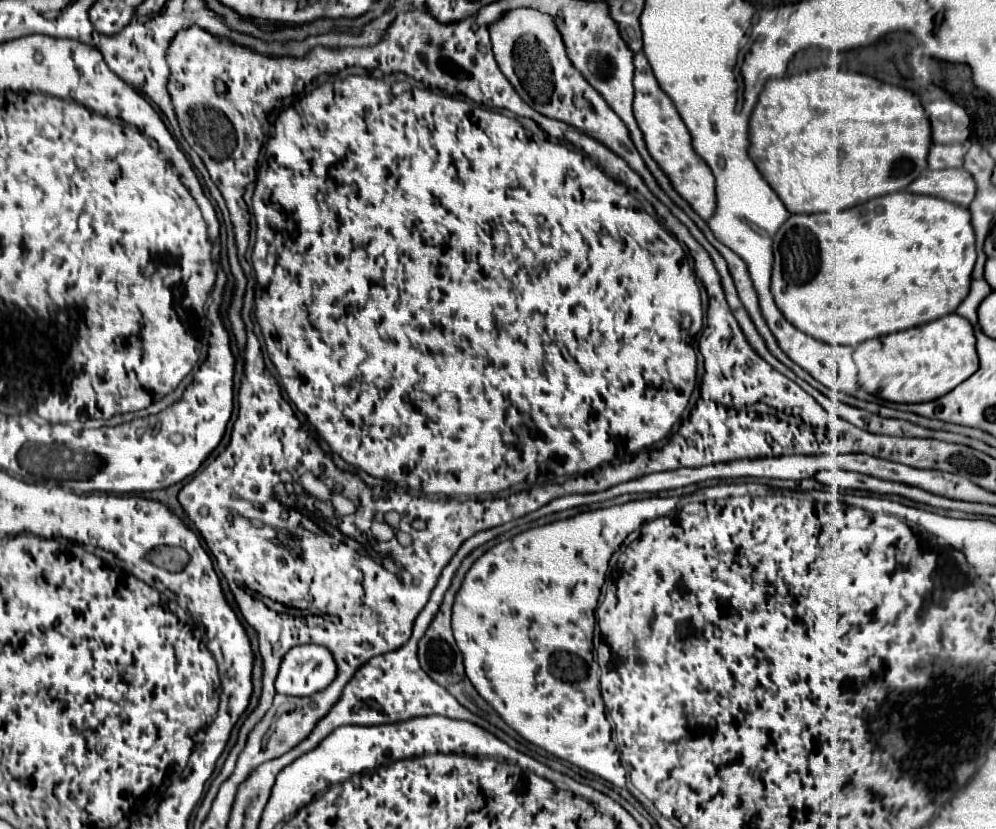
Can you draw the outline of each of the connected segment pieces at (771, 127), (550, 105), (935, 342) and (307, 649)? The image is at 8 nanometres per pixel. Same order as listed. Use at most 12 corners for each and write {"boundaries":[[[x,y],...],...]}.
{"boundaries":[[[766,82],[754,164],[792,214],[904,190],[932,128],[910,90]],[[550,14],[492,22],[494,56],[544,116],[588,130],[668,200]],[[966,318],[862,342],[858,382],[930,402],[978,368]],[[292,648],[276,692],[312,696],[336,678],[332,654]]]}

